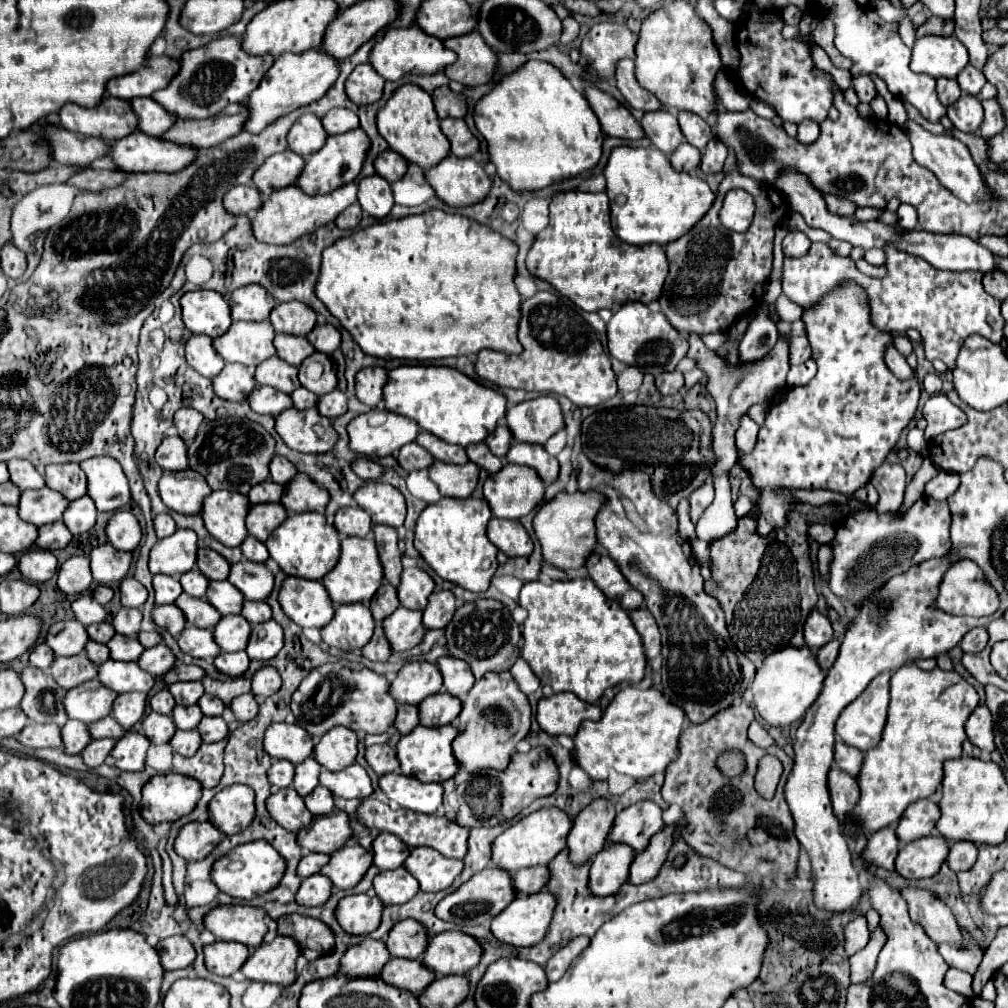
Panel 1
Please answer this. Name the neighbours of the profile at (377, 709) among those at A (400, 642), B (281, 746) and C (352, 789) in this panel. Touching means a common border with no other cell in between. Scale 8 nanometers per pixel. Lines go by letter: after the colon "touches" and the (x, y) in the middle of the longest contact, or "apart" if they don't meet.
A: apart
B: touches (306, 731)
C: apart

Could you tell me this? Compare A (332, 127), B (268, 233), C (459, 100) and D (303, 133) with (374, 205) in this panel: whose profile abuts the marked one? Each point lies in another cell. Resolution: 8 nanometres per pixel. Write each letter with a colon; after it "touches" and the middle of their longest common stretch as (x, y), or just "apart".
A: apart
B: touches (357, 194)
C: apart
D: apart

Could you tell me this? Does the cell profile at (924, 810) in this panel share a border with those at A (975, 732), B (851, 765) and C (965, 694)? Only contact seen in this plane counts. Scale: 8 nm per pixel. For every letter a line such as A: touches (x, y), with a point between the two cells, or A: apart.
A: apart
B: apart
C: touches (907, 808)

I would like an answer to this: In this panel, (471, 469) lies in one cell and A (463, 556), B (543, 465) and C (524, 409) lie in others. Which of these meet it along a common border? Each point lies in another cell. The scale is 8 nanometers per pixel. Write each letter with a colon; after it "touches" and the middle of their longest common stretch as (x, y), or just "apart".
A: touches (457, 496)
B: apart
C: apart

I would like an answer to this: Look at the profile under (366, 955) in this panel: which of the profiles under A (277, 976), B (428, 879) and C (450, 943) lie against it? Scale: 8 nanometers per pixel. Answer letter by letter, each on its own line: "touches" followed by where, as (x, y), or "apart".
A: apart
B: apart
C: apart

